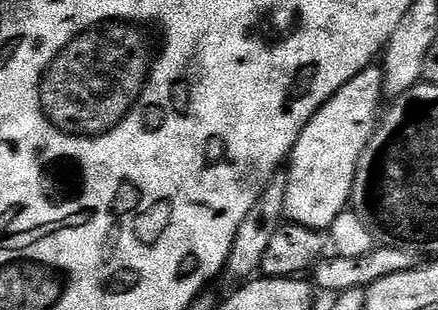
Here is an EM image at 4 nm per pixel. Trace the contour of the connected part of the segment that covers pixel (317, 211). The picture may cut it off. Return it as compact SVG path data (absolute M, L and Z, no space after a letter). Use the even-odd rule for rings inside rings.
M369 66L354 74L354 78L350 78L334 98L326 101L310 122L306 122L286 164L288 185L284 215L291 223L328 230L334 218L346 211L352 199L358 158L376 133L382 116L380 103L385 100L383 67Z

